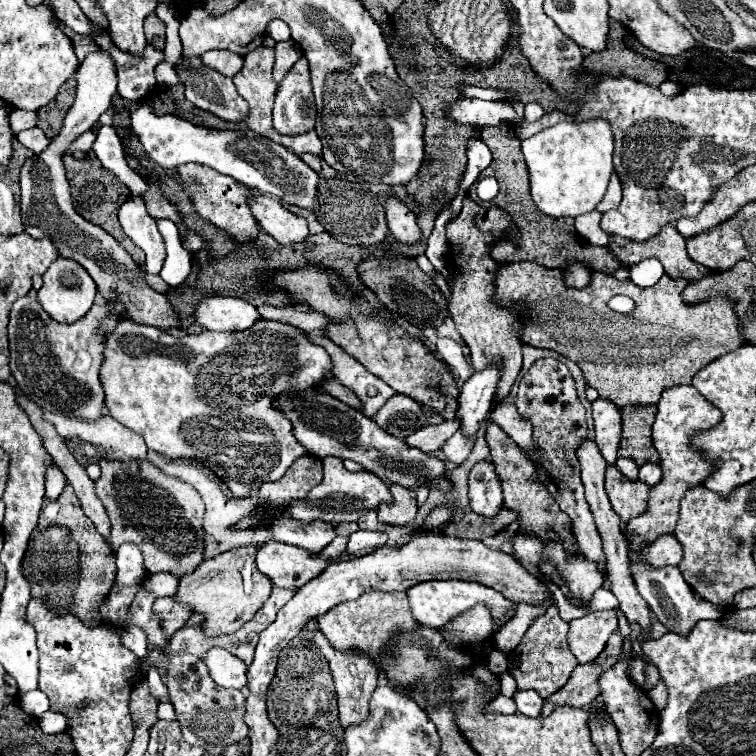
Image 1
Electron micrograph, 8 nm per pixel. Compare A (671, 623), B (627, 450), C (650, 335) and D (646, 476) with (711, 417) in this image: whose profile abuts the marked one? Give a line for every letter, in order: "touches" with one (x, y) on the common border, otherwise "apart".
A: touches (639, 546)
B: touches (651, 434)
C: touches (670, 387)
D: touches (661, 476)

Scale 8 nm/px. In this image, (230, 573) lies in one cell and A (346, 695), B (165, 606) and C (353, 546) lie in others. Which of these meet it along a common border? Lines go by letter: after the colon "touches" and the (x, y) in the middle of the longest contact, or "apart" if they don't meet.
A: apart
B: touches (183, 603)
C: apart

